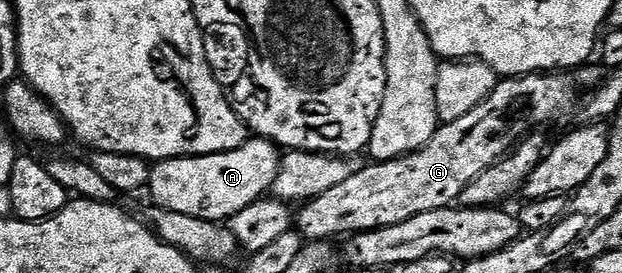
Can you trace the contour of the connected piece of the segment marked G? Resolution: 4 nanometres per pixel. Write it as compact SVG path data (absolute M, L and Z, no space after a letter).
M590 63L577 68L573 73L571 72L541 72L537 75L523 75L506 77L499 80L496 89L489 95L476 109L472 109L470 113L465 117L460 117L460 120L441 124L438 131L431 137L428 145L422 147L421 150L415 151L414 153L406 156L402 156L398 159L390 159L388 162L379 163L377 161L365 164L357 173L353 174L352 177L348 177L347 181L343 184L336 185L335 188L330 189L327 193L321 194L320 197L310 200L305 204L299 211L301 211L299 217L296 217L296 229L305 240L309 242L325 242L336 239L336 236L342 235L346 237L351 234L358 234L361 231L374 231L376 228L387 228L388 225L400 224L401 221L406 221L409 217L414 217L418 213L431 212L432 209L442 209L449 206L453 206L463 189L469 185L472 180L480 175L484 169L488 169L494 163L498 163L503 156L509 154L509 151L521 140L526 134L529 134L532 130L540 129L542 125L552 123L564 115L568 114L573 105L574 99L578 93L578 88L587 89L587 91L593 90L598 87L604 79L604 71L601 66Z

